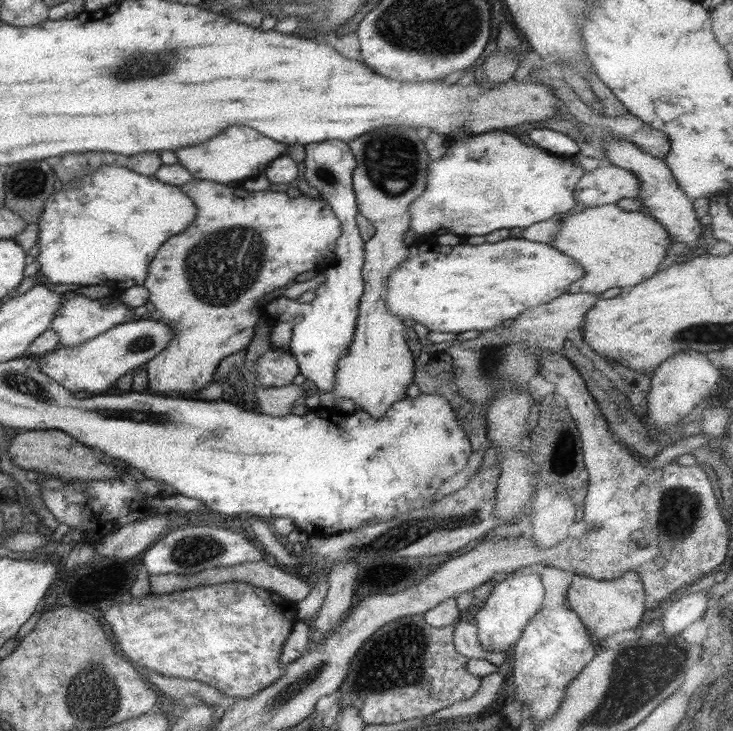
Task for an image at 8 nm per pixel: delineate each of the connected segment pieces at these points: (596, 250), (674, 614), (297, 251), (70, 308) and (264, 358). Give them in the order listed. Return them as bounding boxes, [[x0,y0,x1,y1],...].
[[550,204,674,294],[659,591,708,638],[143,180,342,397],[50,293,134,347],[252,344,299,388]]

